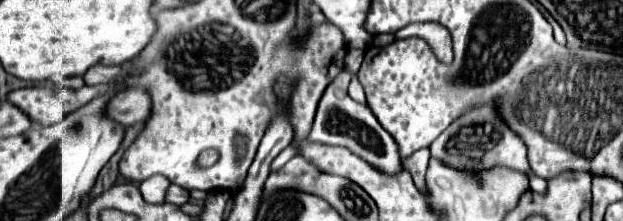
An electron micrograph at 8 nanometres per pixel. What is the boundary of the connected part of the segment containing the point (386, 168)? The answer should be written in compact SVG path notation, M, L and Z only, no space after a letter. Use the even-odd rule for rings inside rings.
M343 69L337 75L337 79L333 83L329 83L329 87L325 89L325 93L319 101L309 139L325 143L325 145L345 147L385 175L401 173L399 147L397 147L395 139L379 125L379 121L375 119L375 115L371 113L371 109L367 105L361 105L361 103L357 103L349 97L349 93L347 93L349 81L351 81L351 75L346 69ZM325 133L339 133L339 135L345 135L345 137L325 137Z

